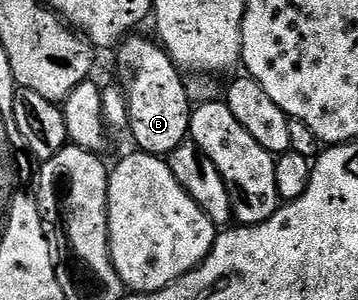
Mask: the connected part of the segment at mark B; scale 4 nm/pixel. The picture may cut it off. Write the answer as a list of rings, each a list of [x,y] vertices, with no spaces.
[[[125,38],[118,47],[120,67],[126,74],[132,75],[126,82],[127,130],[132,131],[132,139],[143,154],[167,157],[189,138],[194,103],[188,100],[181,68],[172,62],[163,46],[156,41],[151,43],[148,39],[136,38]]]

